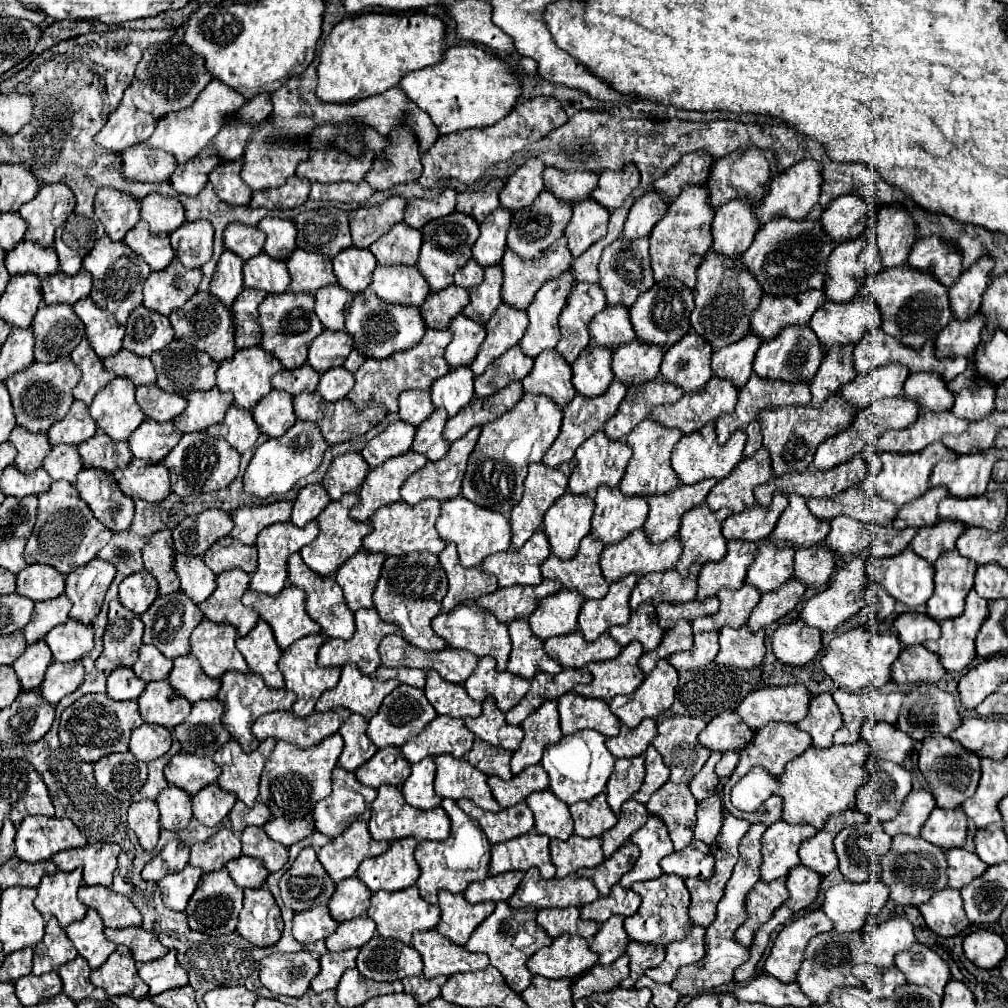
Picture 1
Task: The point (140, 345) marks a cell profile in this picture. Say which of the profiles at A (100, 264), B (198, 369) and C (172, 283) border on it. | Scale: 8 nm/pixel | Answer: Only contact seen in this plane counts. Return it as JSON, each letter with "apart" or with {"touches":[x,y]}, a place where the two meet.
{"A":{"touches":[129,313]},"B":{"touches":[161,349]},"C":{"touches":[154,311]}}

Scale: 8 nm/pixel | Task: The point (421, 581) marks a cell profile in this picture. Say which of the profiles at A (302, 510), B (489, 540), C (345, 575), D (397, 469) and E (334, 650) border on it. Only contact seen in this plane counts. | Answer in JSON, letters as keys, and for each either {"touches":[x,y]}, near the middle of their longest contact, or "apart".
{"A":"apart","B":"apart","C":{"touches":[376,582]},"D":"apart","E":{"touches":[387,621]}}

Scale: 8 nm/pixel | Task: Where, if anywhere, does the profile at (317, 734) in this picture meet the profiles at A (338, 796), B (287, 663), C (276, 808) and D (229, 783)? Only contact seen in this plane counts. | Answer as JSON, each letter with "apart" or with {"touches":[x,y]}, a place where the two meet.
{"A":"apart","B":{"touches":[300,717]},"C":{"touches":[307,747]},"D":{"touches":[269,737]}}

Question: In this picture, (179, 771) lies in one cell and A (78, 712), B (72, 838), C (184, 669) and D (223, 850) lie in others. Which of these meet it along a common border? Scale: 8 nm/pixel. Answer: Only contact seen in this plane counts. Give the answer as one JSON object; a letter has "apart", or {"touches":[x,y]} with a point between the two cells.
{"A":"apart","B":"apart","C":"apart","D":"apart"}

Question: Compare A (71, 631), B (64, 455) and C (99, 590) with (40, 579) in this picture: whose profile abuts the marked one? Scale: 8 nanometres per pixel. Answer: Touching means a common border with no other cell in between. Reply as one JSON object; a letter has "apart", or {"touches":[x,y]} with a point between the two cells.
{"A":"apart","B":"apart","C":{"touches":[64,584]}}

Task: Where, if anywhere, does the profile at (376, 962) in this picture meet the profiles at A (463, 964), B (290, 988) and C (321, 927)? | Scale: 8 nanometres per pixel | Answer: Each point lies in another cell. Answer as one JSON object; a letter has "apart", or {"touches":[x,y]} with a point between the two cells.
{"A":{"touches":[420,957]},"B":"apart","C":"apart"}

